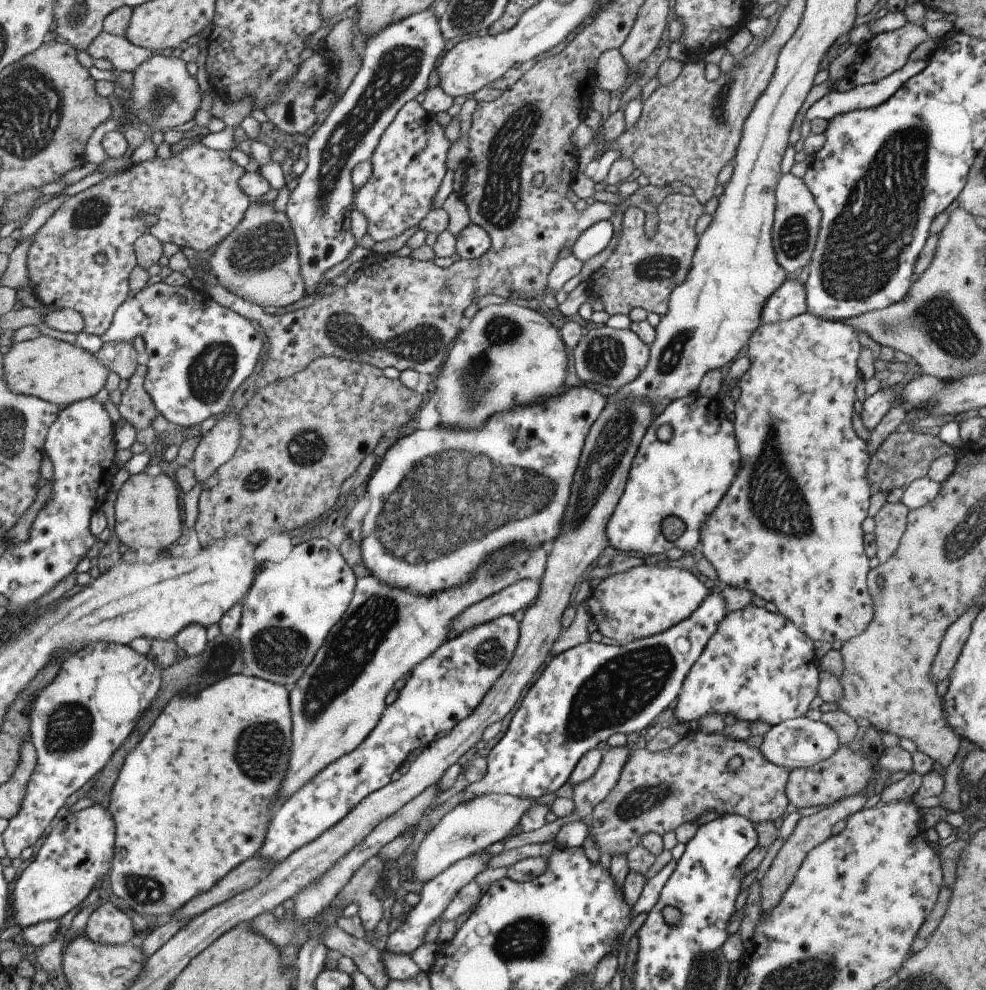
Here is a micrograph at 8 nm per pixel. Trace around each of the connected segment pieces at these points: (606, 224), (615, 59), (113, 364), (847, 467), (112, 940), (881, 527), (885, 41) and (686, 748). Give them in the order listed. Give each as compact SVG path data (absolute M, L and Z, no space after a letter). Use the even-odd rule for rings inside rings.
M601 219L580 232L570 246L570 253L582 263L601 252L611 238L613 228L609 219Z
M605 49L594 70L594 83L599 88L613 92L626 82L626 64L617 49Z
M104 343L94 357L106 368L107 371L115 372L120 379L128 379L138 365L135 361L137 354L131 345L127 343Z
M801 313L786 321L763 323L748 338L744 354L749 360L749 368L738 380L739 398L734 402L733 428L734 437L741 454L741 470L735 474L735 480L728 486L717 506L711 511L707 520L700 526L701 552L715 569L717 580L730 587L737 587L760 596L765 602L775 605L777 613L784 616L793 626L813 642L845 642L855 635L861 634L872 619L871 595L866 587L866 572L870 569L868 558L863 551L863 532L861 521L867 517L867 507L871 492L866 480L866 468L870 456L866 453L866 444L851 427L853 411L853 392L857 380L857 356L859 356L859 340L856 332L845 323L814 317L809 313Z
M109 902L100 904L87 918L84 937L104 945L120 945L137 939L131 920Z
M886 502L872 518L876 546L874 556L877 562L884 563L895 552L898 540L906 527L907 512L907 508L901 502L896 504Z
M909 21L895 30L877 33L871 40L865 41L865 44L861 43L857 46L855 59L847 69L847 78L852 80L854 85L864 85L886 77L894 70L901 68L908 61L915 46L927 37L921 25Z
M696 730L688 733L686 736L683 736L683 738L680 738L674 745L671 745L669 748L666 748L662 751L652 751L647 747L631 749L628 752L627 760L625 761L625 764L619 773L618 781L615 782L614 787L611 788L609 792L607 792L605 798L600 800L594 806L591 814L591 822L589 822L589 826L586 831L588 832L589 838L594 840L594 844L598 848L599 855L602 852L607 852L607 854L612 857L617 856L617 854L626 855L633 847L636 847L640 844L640 840L643 835L646 835L647 833L653 833L661 837L661 835L665 834L665 832L671 832L671 830L675 830L675 828L677 828L679 824L683 824L683 822L695 821L702 812L705 812L705 810L713 810L713 812L716 812L718 815L724 815L725 813L738 814L748 818L752 823L764 820L775 822L778 820L778 817L783 814L785 806L787 806L788 803L785 790L787 777L787 770L767 762L767 760L763 758L763 755L758 751L758 748L755 749L753 747L749 747L748 744L746 745L744 743L744 740L729 740L729 738L726 738L726 736L723 735L723 732L704 733ZM732 756L739 756L742 760L741 765L735 771L727 769L727 762L729 762L729 759Z

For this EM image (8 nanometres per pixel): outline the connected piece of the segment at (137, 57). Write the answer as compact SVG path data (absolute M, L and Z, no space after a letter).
M101 31L85 50L92 59L106 58L111 62L113 69L130 72L153 52L145 47L131 44L125 36L115 36Z

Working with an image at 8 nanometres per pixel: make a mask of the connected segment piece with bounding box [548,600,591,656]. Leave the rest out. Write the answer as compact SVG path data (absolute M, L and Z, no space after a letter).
M583 600L576 608L575 619L567 627L559 631L557 638L549 647L549 655L556 655L568 648L577 646L588 640L587 622L591 619L588 613L586 600Z

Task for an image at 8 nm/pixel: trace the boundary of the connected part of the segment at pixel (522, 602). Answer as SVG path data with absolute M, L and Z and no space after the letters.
M523 579L501 589L499 592L484 598L482 601L469 605L454 618L447 639L452 639L477 625L489 622L501 615L525 610L529 602L534 601L539 590L540 581Z

